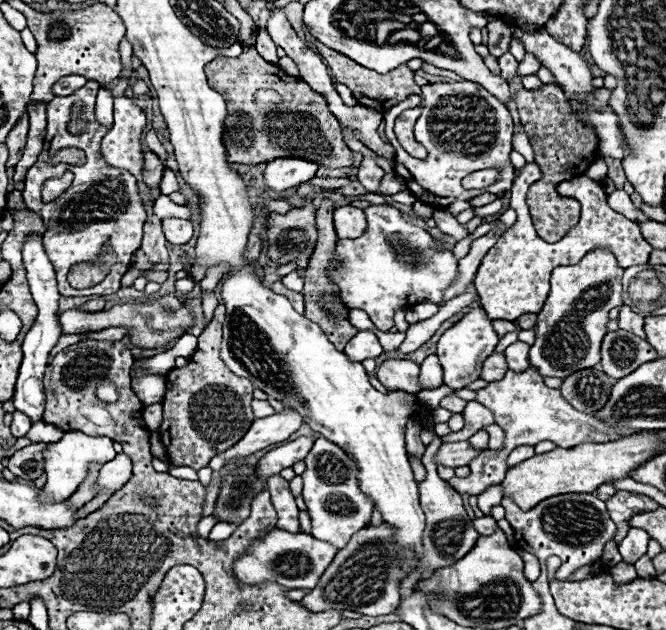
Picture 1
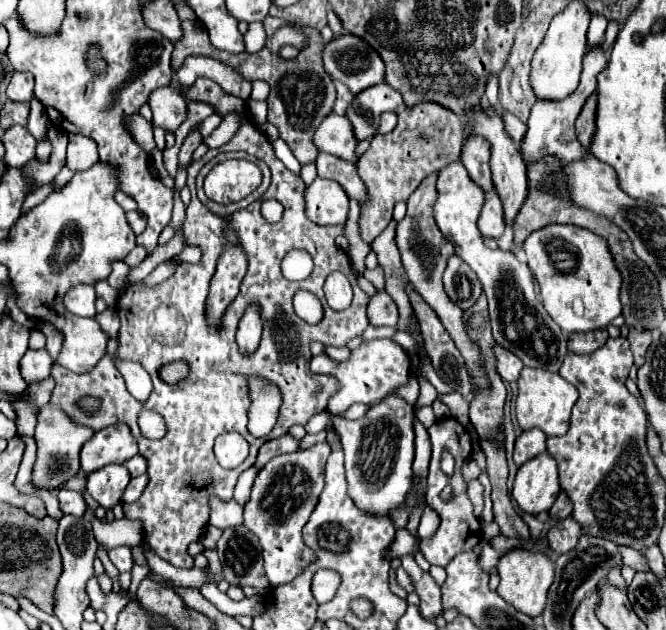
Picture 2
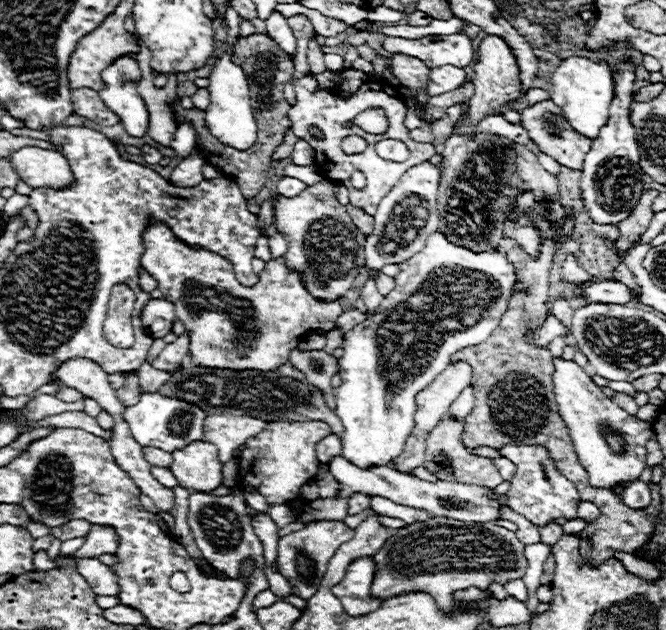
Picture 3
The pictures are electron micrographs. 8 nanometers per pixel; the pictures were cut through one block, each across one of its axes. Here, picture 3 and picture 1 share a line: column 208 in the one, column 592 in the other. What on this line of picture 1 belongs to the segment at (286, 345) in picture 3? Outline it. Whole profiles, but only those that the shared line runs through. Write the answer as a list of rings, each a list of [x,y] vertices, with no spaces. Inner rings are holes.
[[[592,250],[578,264],[558,266],[552,272],[552,288],[544,308],[538,312],[536,342],[530,348],[530,366],[542,376],[566,378],[576,370],[592,368],[600,362],[600,342],[608,332],[608,312],[622,306],[622,274],[616,258],[608,250]]]

